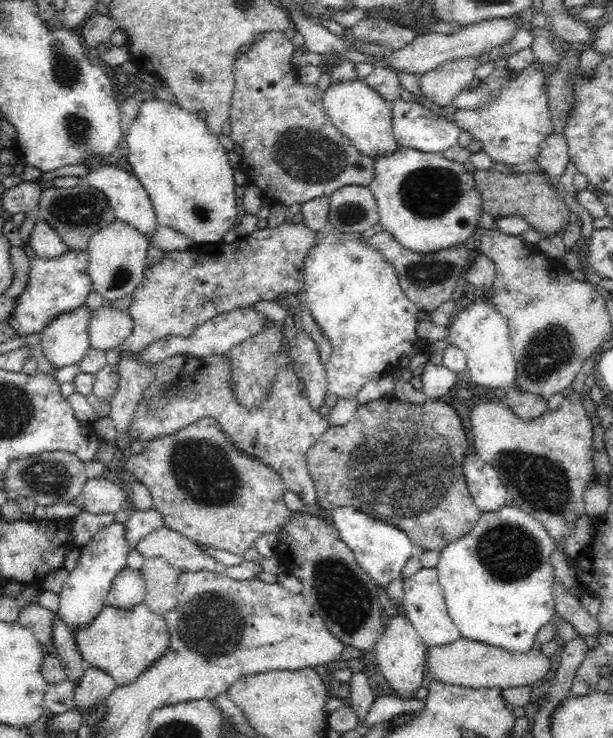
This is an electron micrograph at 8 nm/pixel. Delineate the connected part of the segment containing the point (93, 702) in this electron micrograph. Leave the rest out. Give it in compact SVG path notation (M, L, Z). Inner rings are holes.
M86 666L82 678L73 685L74 706L78 710L92 710L104 703L116 687L116 681L109 674Z

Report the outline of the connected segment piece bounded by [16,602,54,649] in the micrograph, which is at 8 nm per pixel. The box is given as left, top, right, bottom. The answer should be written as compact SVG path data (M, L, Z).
M32 602L19 610L16 621L32 630L39 644L48 649L53 648L53 614L49 609L40 606L38 602Z

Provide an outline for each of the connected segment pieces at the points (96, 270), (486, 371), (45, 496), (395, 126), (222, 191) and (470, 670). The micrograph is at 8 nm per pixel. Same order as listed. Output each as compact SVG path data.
M114 220L112 224L92 234L86 250L89 254L87 271L92 288L102 296L104 302L115 301L134 292L144 276L149 246L150 240L141 232L119 220Z
M486 301L472 303L458 312L448 325L447 341L461 348L467 356L467 369L472 383L485 389L506 389L516 380L516 363L511 351L511 336L506 319Z
M56 450L23 459L12 459L3 479L6 488L17 492L18 496L33 498L38 506L52 506L56 502L72 502L81 494L88 475L84 463L76 455Z
M401 98L390 102L392 109L392 130L400 148L416 149L426 154L441 154L457 144L461 130L456 123L443 113L432 112L429 105L404 101Z
M141 96L137 117L126 134L128 162L141 185L149 194L157 222L191 238L194 243L222 242L225 232L236 222L236 195L234 195L234 170L228 163L225 146L218 136L208 130L208 121L198 119L196 113L161 99Z
M460 638L443 646L427 648L426 672L434 680L454 686L472 688L516 688L534 684L544 678L552 659L542 652L530 650L528 653L508 653L481 642Z

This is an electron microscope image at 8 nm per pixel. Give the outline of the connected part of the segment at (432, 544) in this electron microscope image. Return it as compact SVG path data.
M385 397L360 407L348 424L344 424L344 426L330 425L329 430L308 450L306 465L308 465L310 478L316 487L316 501L321 507L321 514L328 515L333 509L352 506L369 515L372 519L403 530L407 533L413 545L421 546L423 550L441 551L450 542L466 536L476 526L481 516L474 499L471 498L462 470L462 463L468 447L461 418L450 405L439 400L429 399L423 406L418 406L411 403L402 403L394 397Z

